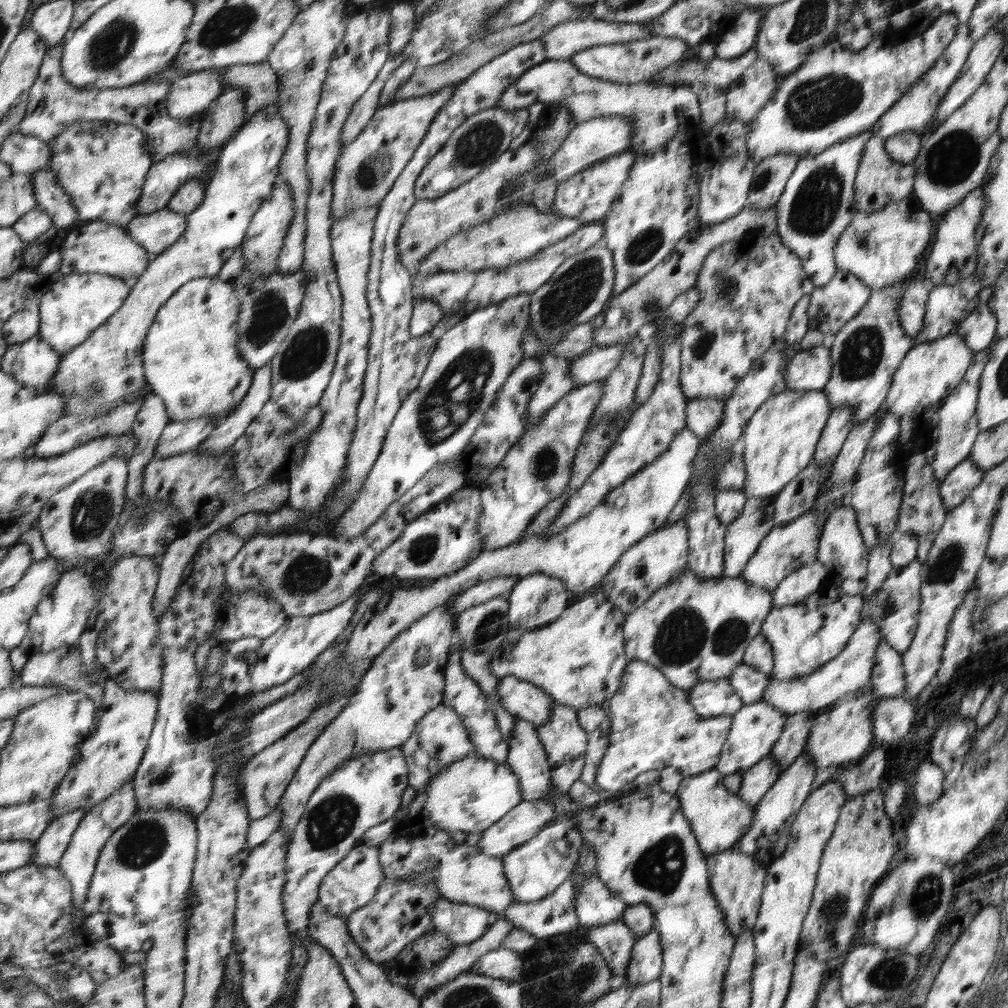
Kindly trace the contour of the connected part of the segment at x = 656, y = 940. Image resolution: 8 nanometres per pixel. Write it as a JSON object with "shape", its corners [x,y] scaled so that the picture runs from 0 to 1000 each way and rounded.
{"shape":[[[646,924],[631,934],[627,944],[620,975],[623,978],[637,978],[653,973],[658,963],[658,938],[653,925]]]}

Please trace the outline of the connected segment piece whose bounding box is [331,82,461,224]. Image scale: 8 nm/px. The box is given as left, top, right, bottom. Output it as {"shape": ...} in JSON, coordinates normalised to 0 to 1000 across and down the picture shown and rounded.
{"shape":[[[452,81],[440,85],[429,93],[391,100],[371,112],[365,120],[364,127],[341,146],[334,157],[330,171],[328,198],[330,222],[354,206],[371,204],[379,200],[379,197],[386,192],[390,181],[406,162],[411,150],[417,145],[431,116],[447,99],[455,83],[457,82]]]}

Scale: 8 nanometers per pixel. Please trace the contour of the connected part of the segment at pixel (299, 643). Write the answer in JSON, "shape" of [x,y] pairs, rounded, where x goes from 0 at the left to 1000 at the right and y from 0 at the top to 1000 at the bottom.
{"shape":[[[348,592],[328,606],[286,613],[266,633],[243,631],[222,638],[223,650],[217,667],[220,675],[219,687],[228,692],[243,693],[249,688],[281,680],[282,677],[300,668],[301,664],[306,664],[325,640],[333,637],[337,630],[343,628],[355,594],[356,592]]]}

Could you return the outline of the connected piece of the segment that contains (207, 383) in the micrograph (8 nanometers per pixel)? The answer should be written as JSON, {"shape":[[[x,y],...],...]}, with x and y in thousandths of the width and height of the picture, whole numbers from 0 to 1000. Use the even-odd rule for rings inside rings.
{"shape":[[[214,273],[186,280],[155,311],[142,341],[142,364],[146,381],[162,397],[168,420],[218,414],[220,409],[238,402],[245,393],[252,377],[252,365],[238,351],[238,343],[235,342],[239,299],[239,293],[232,288],[229,280],[222,280]]]}

